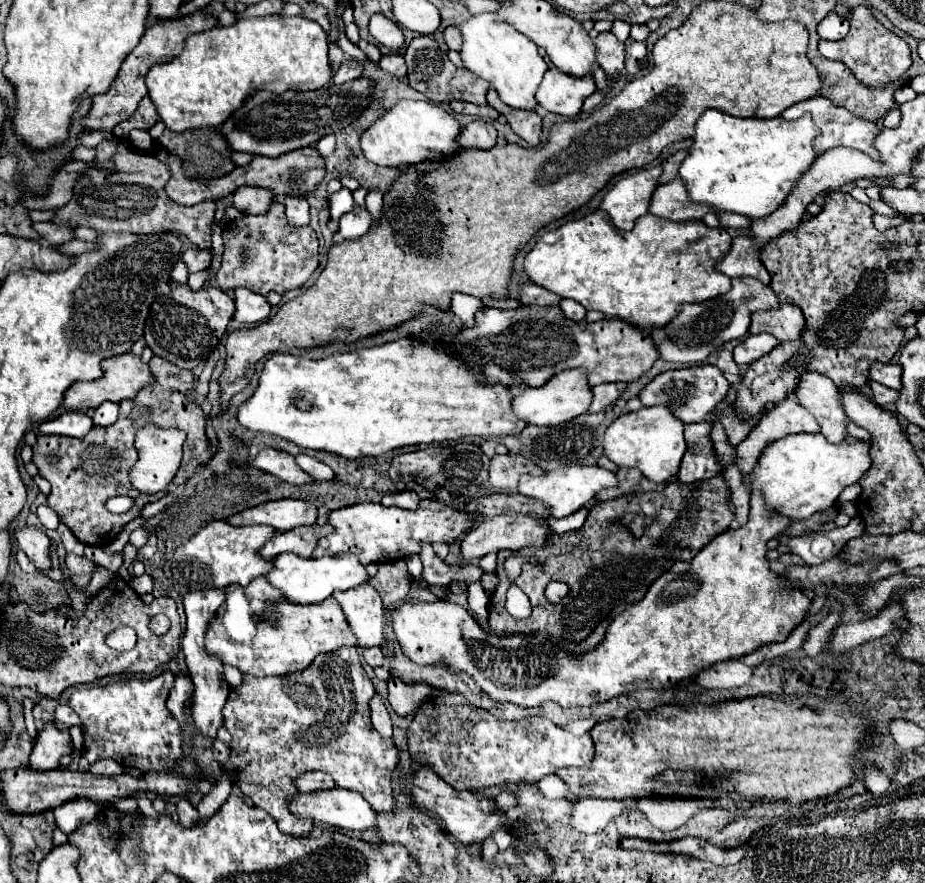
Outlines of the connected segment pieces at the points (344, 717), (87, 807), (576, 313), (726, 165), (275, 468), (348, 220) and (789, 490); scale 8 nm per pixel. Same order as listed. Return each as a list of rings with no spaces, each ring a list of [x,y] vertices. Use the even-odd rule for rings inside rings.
[[[342,647],[318,655],[308,669],[300,673],[262,679],[244,675],[242,685],[232,689],[224,707],[224,725],[232,735],[232,755],[230,761],[222,765],[222,771],[232,773],[232,783],[240,787],[244,797],[274,817],[278,829],[292,837],[306,837],[314,827],[312,821],[300,821],[286,811],[286,797],[294,795],[294,779],[306,771],[324,771],[334,779],[336,787],[358,791],[376,811],[392,811],[396,807],[392,795],[392,773],[400,763],[400,755],[392,739],[384,739],[372,729],[368,703],[374,693],[374,685],[360,665],[360,653],[356,647]]]
[[[80,797],[80,801],[68,801],[68,805],[58,805],[54,809],[56,827],[66,835],[70,835],[80,825],[96,819],[100,809],[102,805],[98,801],[84,801],[84,797]]]
[[[562,299],[560,309],[564,311],[564,315],[568,319],[584,319],[584,315],[586,315],[586,309],[580,303],[572,301],[572,299]]]
[[[708,109],[696,121],[694,143],[690,147],[690,155],[680,165],[680,179],[686,183],[690,199],[696,203],[714,205],[720,213],[740,213],[752,219],[766,217],[784,205],[788,193],[792,193],[796,187],[796,181],[808,167],[812,167],[812,161],[816,161],[814,139],[818,133],[820,131],[808,113],[796,121],[786,121],[784,117],[736,119],[726,113]]]
[[[262,449],[258,453],[258,457],[254,459],[252,463],[254,467],[266,471],[266,473],[272,473],[276,477],[280,477],[282,481],[286,483],[292,483],[292,485],[304,485],[304,483],[312,483],[314,479],[304,473],[296,461],[294,461],[294,455],[290,453],[284,453],[284,451],[276,451],[276,449]]]
[[[354,205],[352,211],[340,217],[340,235],[344,239],[358,239],[370,229],[370,225],[372,225],[372,215],[368,213],[368,209]]]
[[[796,433],[796,435],[788,435],[782,437],[778,441],[774,441],[760,457],[758,465],[752,471],[752,479],[750,479],[750,487],[752,489],[760,489],[764,493],[766,503],[776,509],[780,515],[790,517],[790,519],[808,519],[812,517],[816,511],[828,509],[836,503],[838,495],[844,491],[844,487],[856,483],[868,469],[870,469],[870,455],[868,455],[870,443],[860,441],[856,437],[846,437],[840,445],[832,445],[828,443],[820,433],[810,435],[810,433]]]

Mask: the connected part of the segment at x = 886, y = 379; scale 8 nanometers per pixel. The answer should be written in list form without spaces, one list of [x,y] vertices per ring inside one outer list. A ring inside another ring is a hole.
[[[874,363],[870,369],[870,379],[890,389],[902,389],[902,369],[898,363]]]

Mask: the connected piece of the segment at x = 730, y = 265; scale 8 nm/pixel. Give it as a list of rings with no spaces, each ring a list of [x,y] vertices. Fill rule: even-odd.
[[[734,237],[732,249],[718,265],[718,271],[722,271],[728,277],[754,277],[762,281],[764,285],[770,283],[770,273],[764,269],[760,261],[760,251],[756,249],[756,241],[752,237]]]

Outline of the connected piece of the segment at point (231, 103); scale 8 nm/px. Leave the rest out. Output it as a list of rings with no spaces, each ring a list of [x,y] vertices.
[[[254,17],[254,19],[240,19],[228,27],[214,27],[210,31],[202,31],[190,35],[186,39],[184,51],[172,59],[170,63],[162,63],[150,69],[146,75],[148,95],[156,105],[158,117],[164,121],[166,129],[170,131],[186,131],[186,129],[210,129],[222,125],[234,109],[240,109],[244,101],[258,91],[274,91],[284,93],[288,89],[320,89],[332,77],[330,63],[328,63],[328,39],[322,27],[316,21],[304,17]]]

